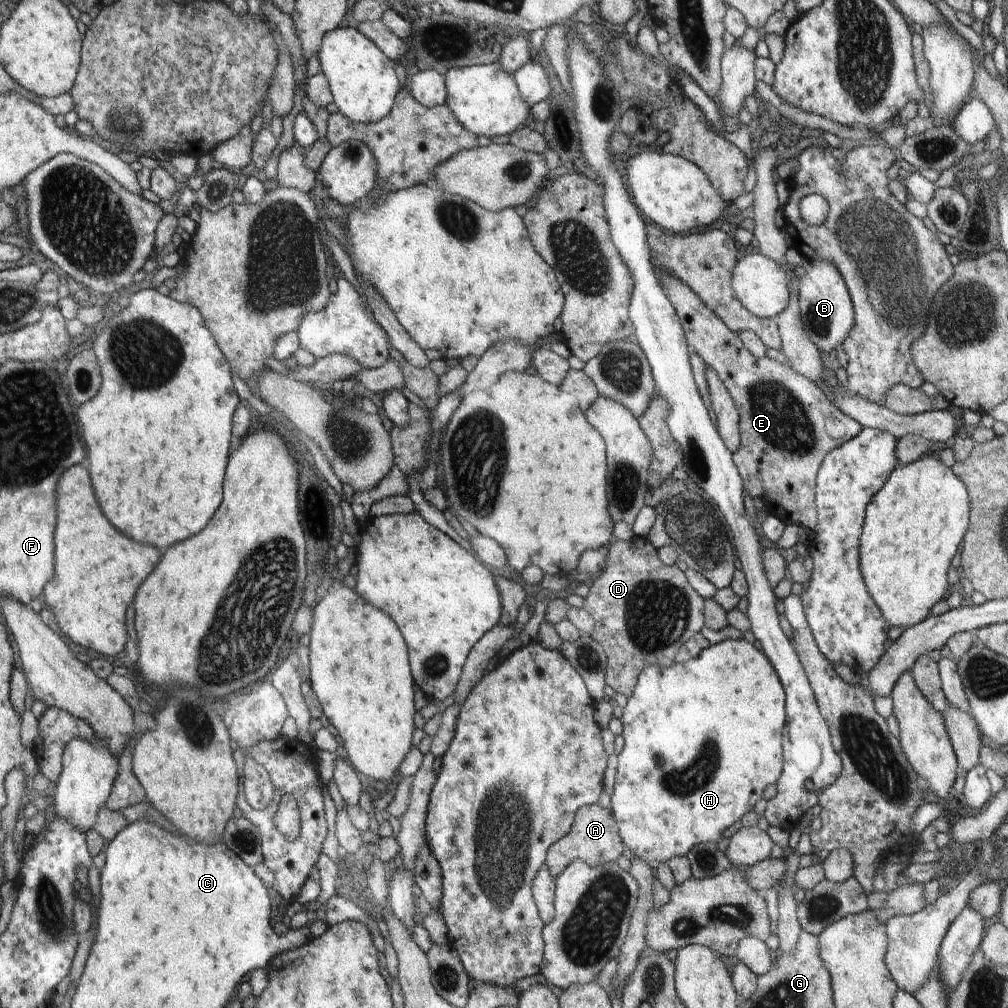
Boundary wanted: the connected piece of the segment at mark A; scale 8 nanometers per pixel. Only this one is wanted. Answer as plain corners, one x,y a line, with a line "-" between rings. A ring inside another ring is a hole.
598,804
585,805
574,814
570,832
549,849
545,867
552,877
558,877
574,860
582,860
590,867
604,866
604,864
616,862
624,849
616,820
611,812

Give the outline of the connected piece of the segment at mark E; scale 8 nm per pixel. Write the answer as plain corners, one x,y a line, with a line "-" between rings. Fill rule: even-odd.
666,270
659,280
668,300
676,310
691,351
698,354
704,363
716,372
736,406
741,444
738,452
733,454
733,462
740,474
743,490
755,500
762,499
770,513
778,516
785,525
804,526
812,531
817,524
815,488
818,470
832,450
852,440
862,432
863,427
856,420
842,414
828,400
826,391
812,380
794,372
790,366
767,357
756,358
750,354
744,348
739,334
729,330
728,326
709,310
682,280
668,274

